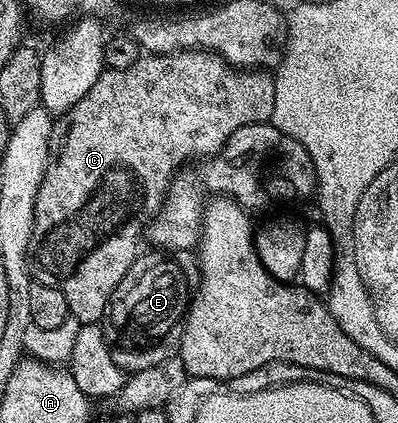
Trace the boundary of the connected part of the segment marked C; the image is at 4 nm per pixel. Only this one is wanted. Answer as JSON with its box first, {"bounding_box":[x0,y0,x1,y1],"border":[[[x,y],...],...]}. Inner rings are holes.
{"bounding_box":[30,51,275,325],"border":[[[180,51],[166,55],[143,55],[133,67],[125,67],[125,71],[104,68],[102,75],[89,87],[89,95],[81,99],[66,115],[60,116],[54,122],[51,135],[51,153],[44,181],[37,191],[35,226],[32,229],[30,248],[30,273],[40,285],[48,285],[61,295],[65,295],[67,312],[84,325],[93,325],[104,320],[107,312],[107,302],[110,301],[113,291],[127,278],[127,274],[136,268],[135,260],[139,257],[139,244],[145,241],[145,230],[153,218],[164,206],[167,200],[167,191],[171,182],[184,167],[186,161],[194,157],[208,159],[222,151],[223,145],[239,127],[249,124],[270,122],[273,115],[273,99],[275,98],[275,79],[267,71],[248,71],[236,69],[227,64],[218,53],[189,53]]]}

